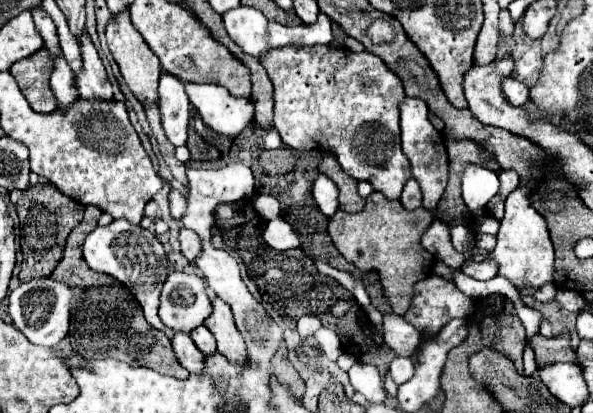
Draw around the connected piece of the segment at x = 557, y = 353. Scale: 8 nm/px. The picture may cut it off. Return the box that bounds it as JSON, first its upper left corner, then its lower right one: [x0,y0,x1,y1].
[529,334,577,366]

